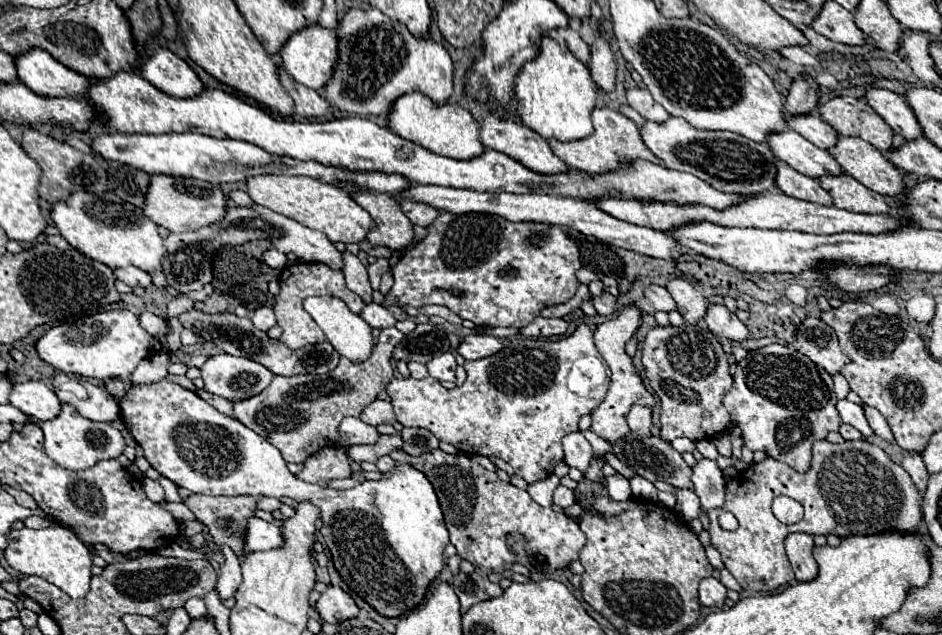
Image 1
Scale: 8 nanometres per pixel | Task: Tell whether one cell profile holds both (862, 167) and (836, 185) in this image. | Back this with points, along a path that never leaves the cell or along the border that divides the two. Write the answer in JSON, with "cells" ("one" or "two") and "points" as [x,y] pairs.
{"cells":"two","points":[[844,173],[855,178],[863,186],[867,186],[869,190],[878,192],[891,199]]}

